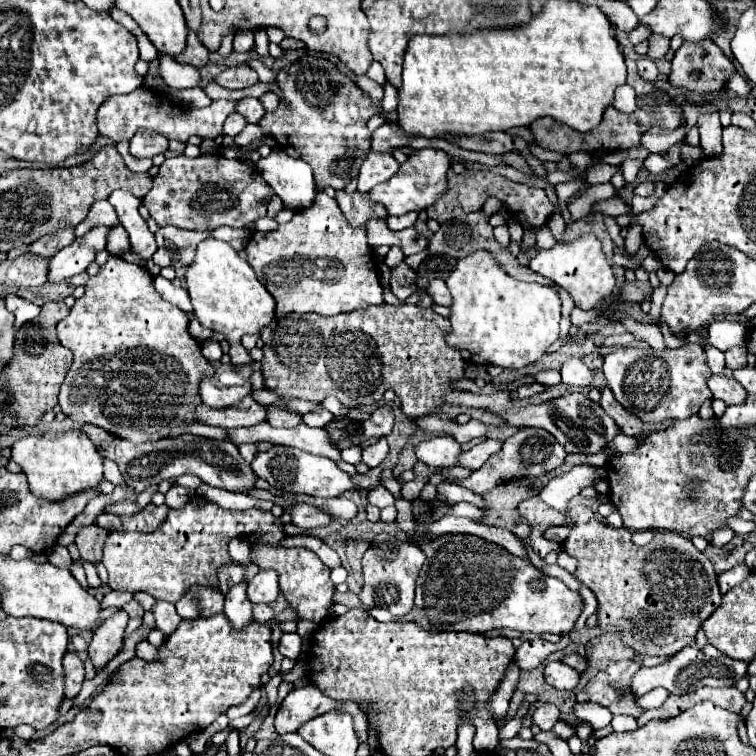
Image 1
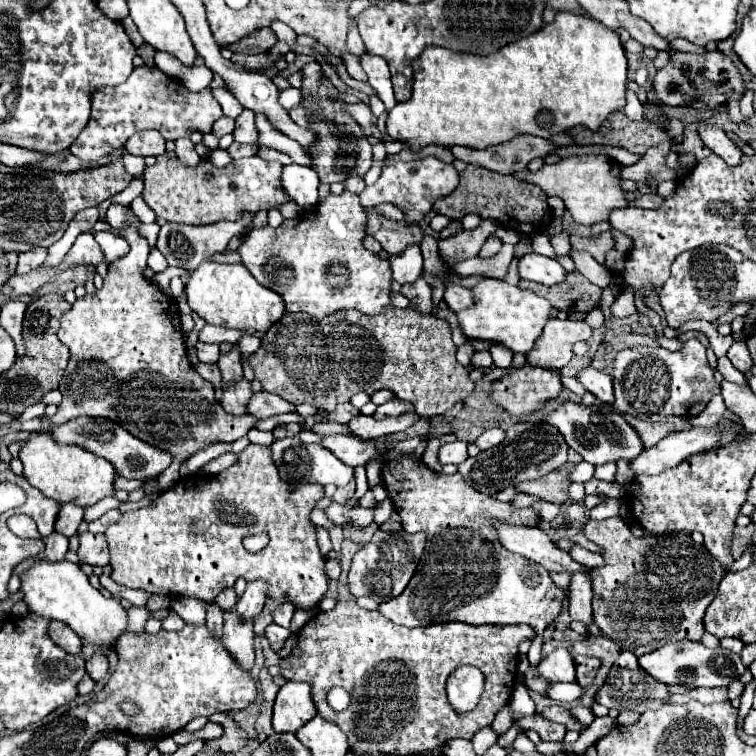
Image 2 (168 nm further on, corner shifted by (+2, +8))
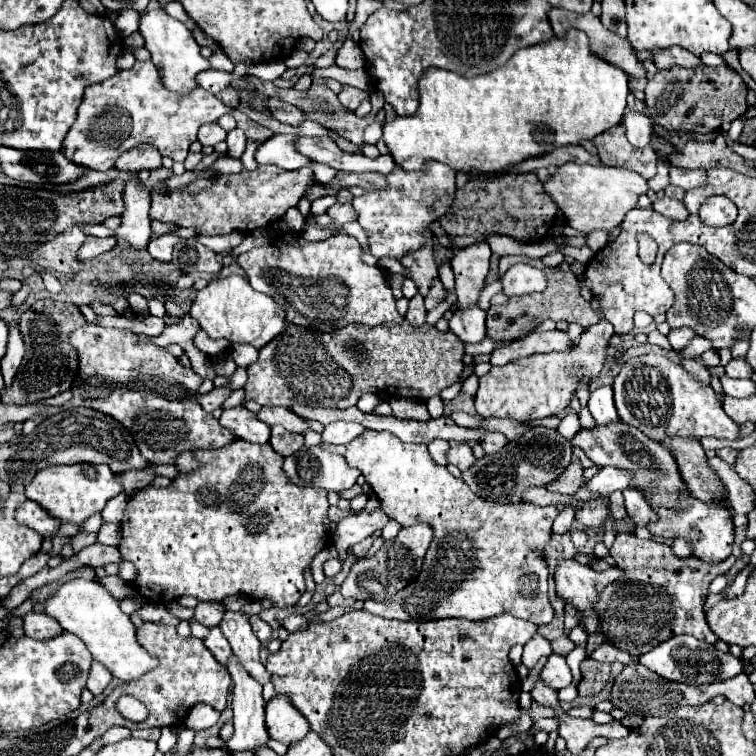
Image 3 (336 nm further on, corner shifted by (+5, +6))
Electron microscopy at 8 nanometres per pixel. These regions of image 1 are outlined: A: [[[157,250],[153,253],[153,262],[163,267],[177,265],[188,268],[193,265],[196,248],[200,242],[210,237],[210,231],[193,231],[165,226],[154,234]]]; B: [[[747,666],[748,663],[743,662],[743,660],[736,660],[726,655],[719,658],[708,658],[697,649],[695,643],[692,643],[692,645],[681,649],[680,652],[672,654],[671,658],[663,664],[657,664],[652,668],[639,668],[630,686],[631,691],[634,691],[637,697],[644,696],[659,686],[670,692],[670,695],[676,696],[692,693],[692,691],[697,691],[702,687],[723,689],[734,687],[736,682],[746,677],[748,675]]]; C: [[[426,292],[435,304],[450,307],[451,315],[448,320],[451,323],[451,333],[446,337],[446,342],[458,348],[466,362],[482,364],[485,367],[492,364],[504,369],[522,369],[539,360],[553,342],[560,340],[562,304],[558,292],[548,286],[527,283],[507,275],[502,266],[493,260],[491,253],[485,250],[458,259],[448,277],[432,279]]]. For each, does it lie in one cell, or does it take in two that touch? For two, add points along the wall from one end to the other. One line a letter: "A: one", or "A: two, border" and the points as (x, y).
A: one
B: one
C: two, border (444, 279), (443, 281), (451, 294), (451, 306)

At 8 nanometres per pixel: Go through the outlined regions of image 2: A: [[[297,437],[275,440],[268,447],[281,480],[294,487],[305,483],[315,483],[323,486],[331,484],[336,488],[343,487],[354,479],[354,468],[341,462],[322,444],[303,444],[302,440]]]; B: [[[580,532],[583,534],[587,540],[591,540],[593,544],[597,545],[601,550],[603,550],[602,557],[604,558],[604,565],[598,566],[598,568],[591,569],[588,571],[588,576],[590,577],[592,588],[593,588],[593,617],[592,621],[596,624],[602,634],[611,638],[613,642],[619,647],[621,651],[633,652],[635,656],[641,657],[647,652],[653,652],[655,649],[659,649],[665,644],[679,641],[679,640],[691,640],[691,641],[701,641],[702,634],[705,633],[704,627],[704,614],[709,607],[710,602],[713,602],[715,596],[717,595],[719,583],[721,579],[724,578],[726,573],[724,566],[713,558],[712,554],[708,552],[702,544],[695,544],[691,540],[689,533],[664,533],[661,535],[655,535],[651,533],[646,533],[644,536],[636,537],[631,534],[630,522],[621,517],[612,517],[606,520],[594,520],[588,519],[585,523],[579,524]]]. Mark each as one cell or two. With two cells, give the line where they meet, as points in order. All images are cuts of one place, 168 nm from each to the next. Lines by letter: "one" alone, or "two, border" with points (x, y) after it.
A: one
B: one

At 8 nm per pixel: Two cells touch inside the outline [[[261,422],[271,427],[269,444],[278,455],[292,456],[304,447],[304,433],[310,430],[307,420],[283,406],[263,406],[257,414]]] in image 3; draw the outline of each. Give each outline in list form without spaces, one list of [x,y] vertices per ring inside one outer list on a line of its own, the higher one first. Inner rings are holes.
[[[263,406],[257,416],[261,422],[270,427],[279,425],[279,427],[286,428],[287,432],[294,434],[304,435],[306,431],[311,429],[306,419],[300,418],[294,411],[283,406]]]
[[[279,425],[271,427],[271,437],[269,444],[278,455],[282,457],[292,456],[295,452],[304,447],[305,439],[303,434],[294,434],[287,432],[286,428]]]

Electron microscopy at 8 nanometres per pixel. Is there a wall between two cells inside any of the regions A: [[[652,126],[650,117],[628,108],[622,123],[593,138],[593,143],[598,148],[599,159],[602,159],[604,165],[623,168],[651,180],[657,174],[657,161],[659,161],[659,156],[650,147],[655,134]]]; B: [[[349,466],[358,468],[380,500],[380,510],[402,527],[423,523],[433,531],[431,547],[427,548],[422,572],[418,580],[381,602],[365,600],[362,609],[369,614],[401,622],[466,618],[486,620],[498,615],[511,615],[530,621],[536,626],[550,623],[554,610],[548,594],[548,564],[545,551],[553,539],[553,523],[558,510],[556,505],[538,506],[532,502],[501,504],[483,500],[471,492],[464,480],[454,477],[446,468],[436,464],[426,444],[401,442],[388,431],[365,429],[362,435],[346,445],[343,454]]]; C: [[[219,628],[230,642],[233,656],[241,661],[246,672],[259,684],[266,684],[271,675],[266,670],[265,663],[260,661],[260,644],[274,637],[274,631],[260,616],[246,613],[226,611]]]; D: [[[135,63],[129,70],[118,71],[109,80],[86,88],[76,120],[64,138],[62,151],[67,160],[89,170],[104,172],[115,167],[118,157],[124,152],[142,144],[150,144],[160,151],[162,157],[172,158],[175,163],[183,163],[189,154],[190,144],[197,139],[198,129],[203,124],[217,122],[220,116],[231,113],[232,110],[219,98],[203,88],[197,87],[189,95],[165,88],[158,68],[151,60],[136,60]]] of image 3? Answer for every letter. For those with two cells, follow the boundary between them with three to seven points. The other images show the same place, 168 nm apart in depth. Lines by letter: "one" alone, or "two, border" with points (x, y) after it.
A: two, border (621, 123), (624, 128), (625, 137), (632, 146), (640, 148), (649, 145)
B: one
C: two, border (248, 615), (247, 619), (250, 627), (260, 643)
D: one

